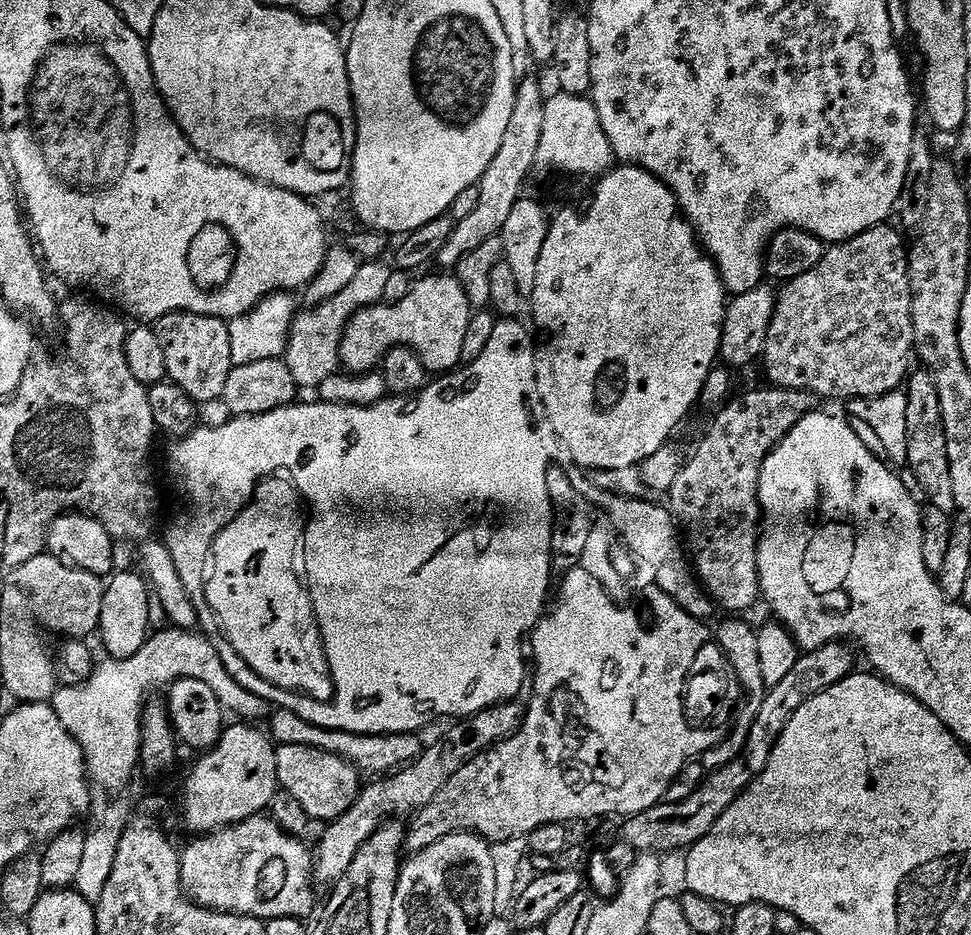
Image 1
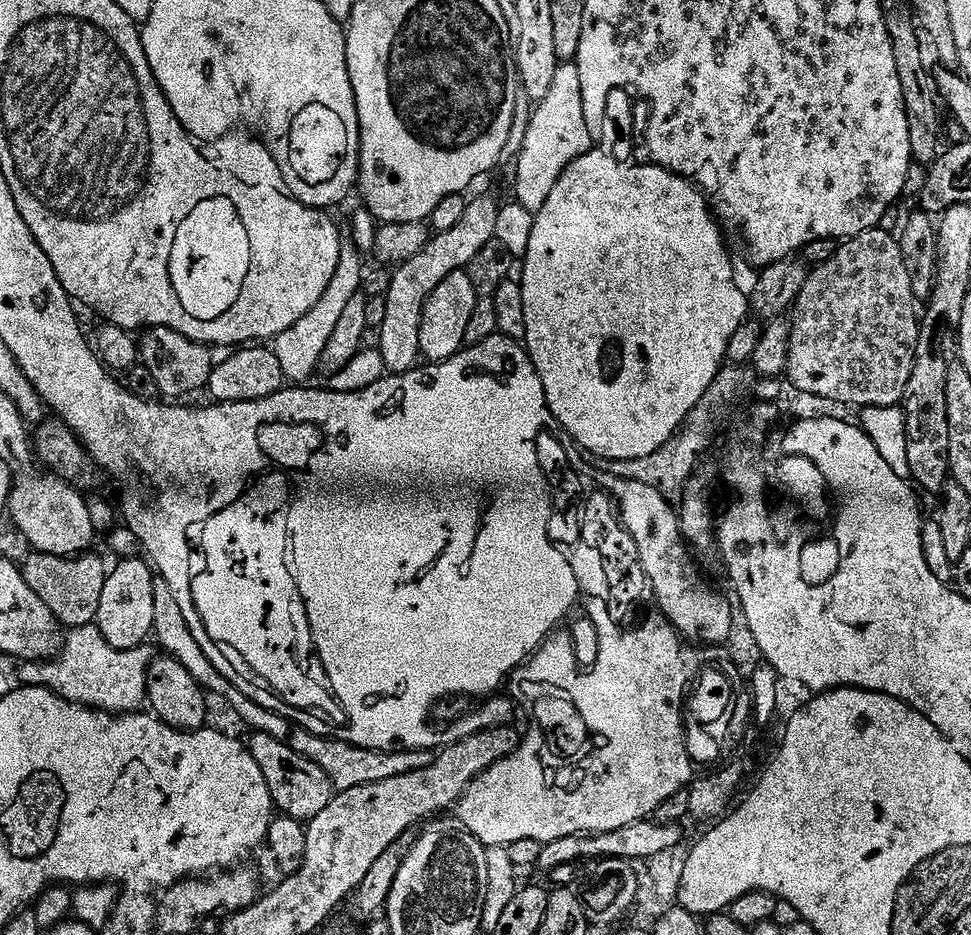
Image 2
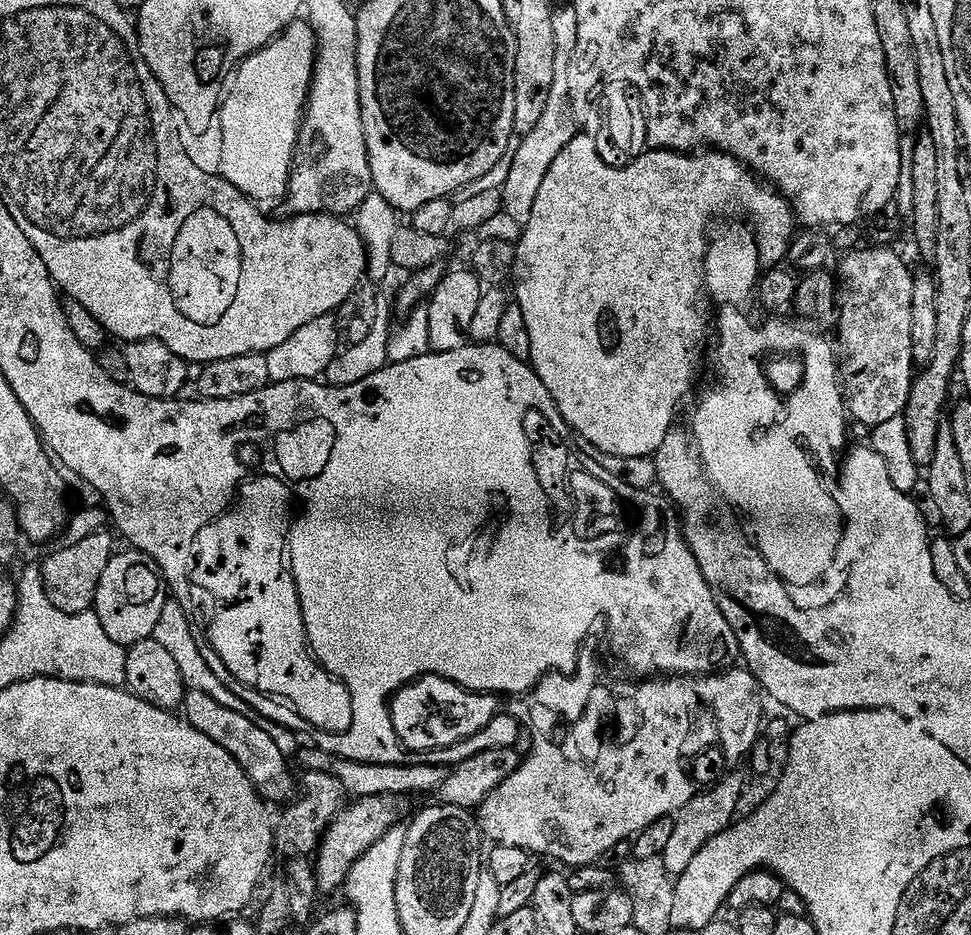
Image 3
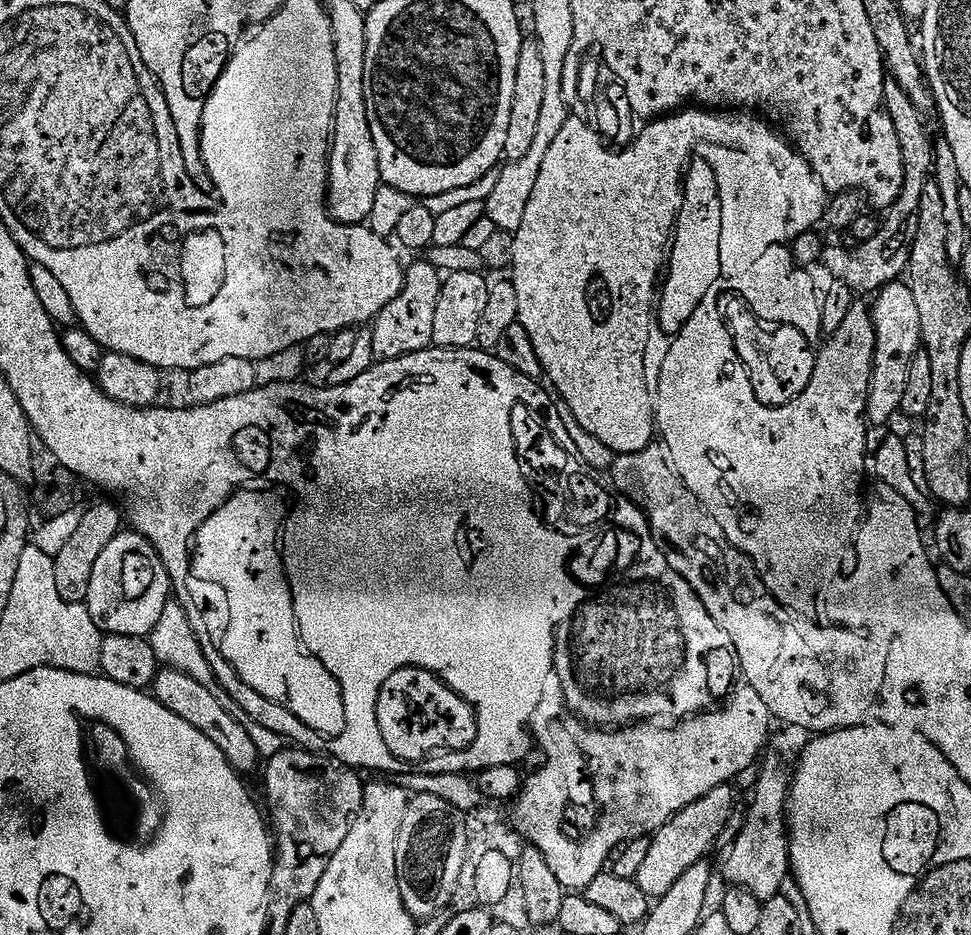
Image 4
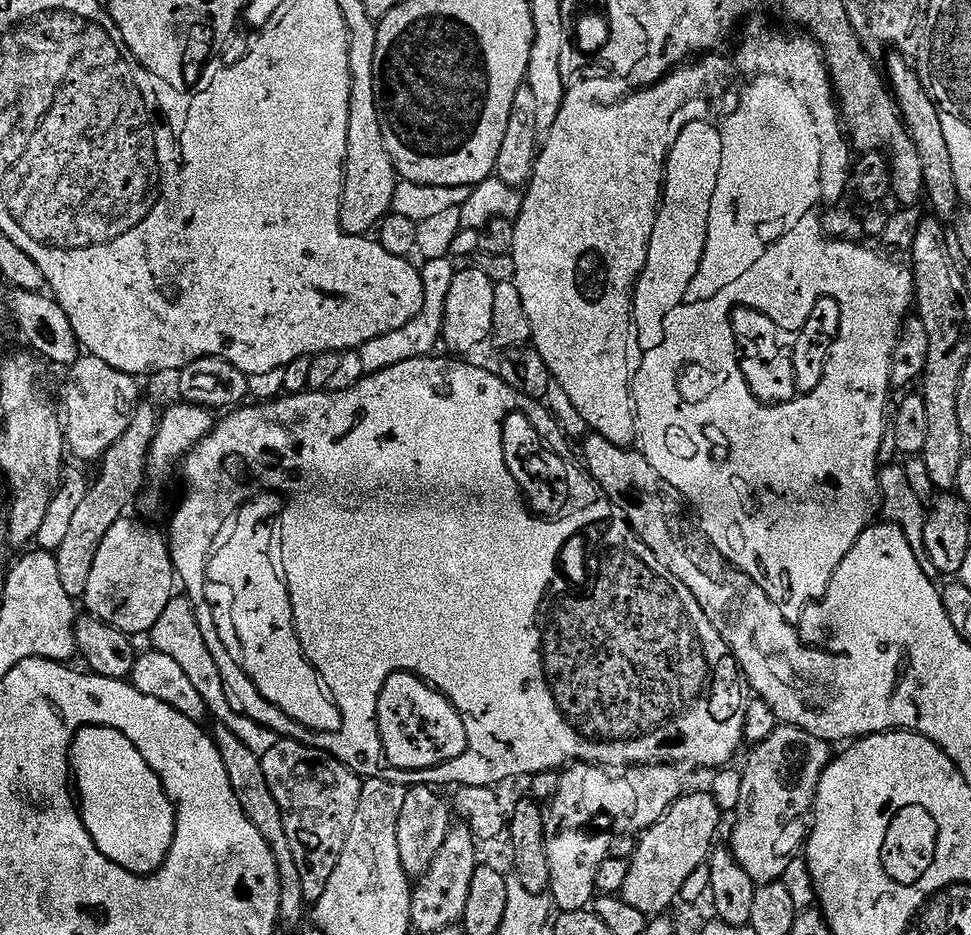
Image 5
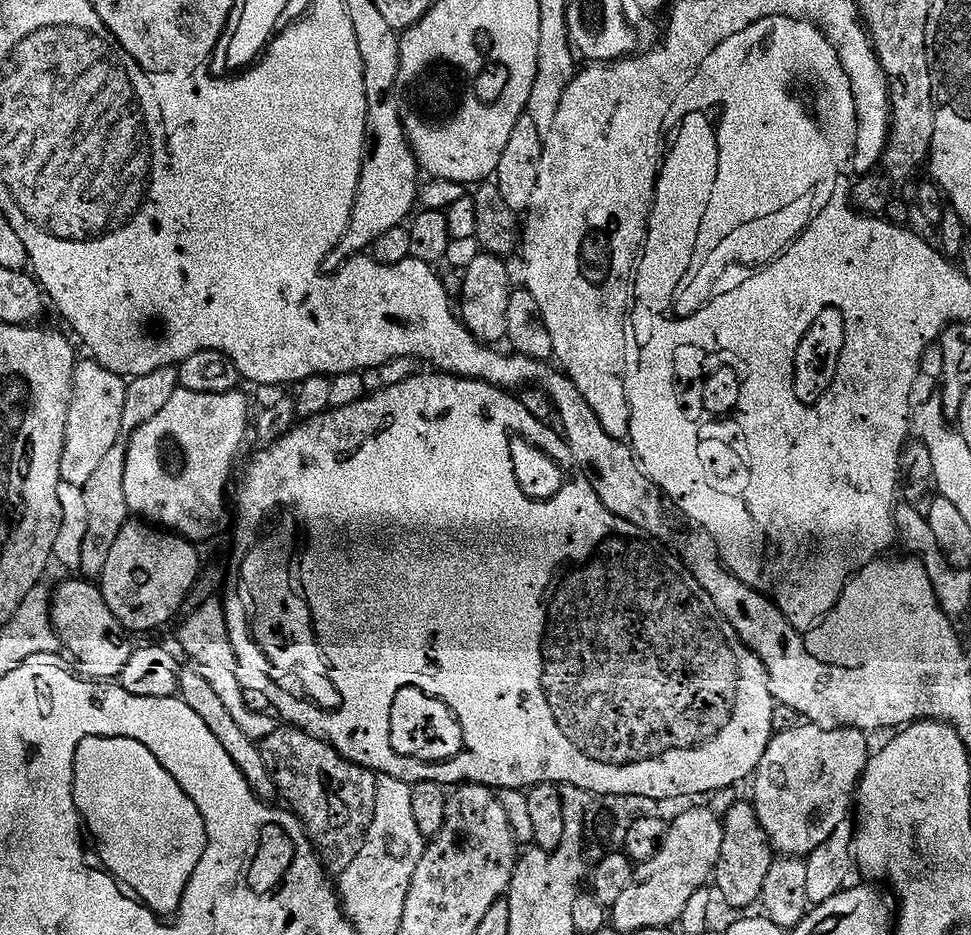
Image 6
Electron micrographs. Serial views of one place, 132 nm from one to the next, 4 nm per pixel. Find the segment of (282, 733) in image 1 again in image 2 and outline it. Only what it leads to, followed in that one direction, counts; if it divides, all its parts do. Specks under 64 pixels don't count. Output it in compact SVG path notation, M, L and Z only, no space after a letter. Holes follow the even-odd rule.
M296 728L291 733L292 749L302 758L310 758L314 766L322 766L330 778L333 789L337 793L351 790L356 786L366 786L368 783L382 782L383 779L394 778L395 775L409 774L411 771L422 770L433 763L433 753L428 750L415 752L375 752L359 748L358 745L344 738L319 736L305 728Z

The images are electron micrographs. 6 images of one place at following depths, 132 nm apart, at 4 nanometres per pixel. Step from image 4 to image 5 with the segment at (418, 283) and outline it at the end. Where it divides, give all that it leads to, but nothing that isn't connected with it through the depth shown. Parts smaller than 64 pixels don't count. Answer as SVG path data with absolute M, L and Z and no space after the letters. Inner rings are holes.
M449 257L425 261L420 268L420 277L423 284L423 308L410 322L390 334L380 335L364 343L358 350L362 358L363 368L367 375L381 372L398 362L408 362L414 358L431 355L438 347L443 335L445 302L450 285L456 273L456 266Z

